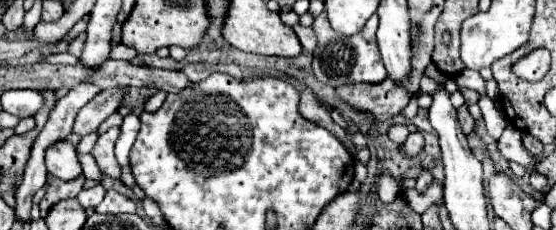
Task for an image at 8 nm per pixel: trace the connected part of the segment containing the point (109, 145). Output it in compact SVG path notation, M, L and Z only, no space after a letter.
M111 127L105 135L101 135L91 151L91 155L95 157L99 169L113 177L113 179L119 179L121 177L121 169L119 169L119 163L115 161L115 155L113 155L113 145L117 141L117 135L119 135L119 127Z

